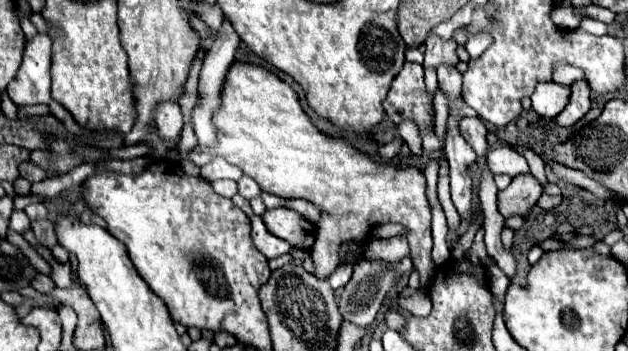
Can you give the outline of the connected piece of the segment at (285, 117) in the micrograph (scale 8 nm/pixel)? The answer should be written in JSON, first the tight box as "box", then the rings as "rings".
{"box":[206,61,436,291],"rings":[[[234,61],[232,69],[228,71],[224,91],[222,91],[222,107],[218,117],[214,115],[214,123],[218,127],[218,145],[206,149],[210,155],[222,155],[228,163],[242,169],[250,175],[262,191],[282,197],[282,199],[306,199],[320,209],[320,229],[316,241],[310,249],[310,257],[314,261],[314,277],[328,279],[330,273],[340,265],[340,247],[342,243],[366,243],[372,229],[382,223],[402,223],[406,227],[406,239],[410,245],[410,259],[414,269],[420,273],[420,289],[428,291],[436,263],[430,259],[433,240],[430,231],[430,213],[432,207],[426,197],[426,177],[418,167],[402,167],[396,163],[380,161],[356,147],[352,147],[342,137],[332,137],[322,133],[306,115],[300,105],[296,91],[280,81],[274,73]]]}

